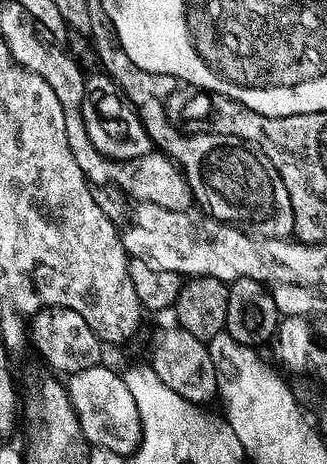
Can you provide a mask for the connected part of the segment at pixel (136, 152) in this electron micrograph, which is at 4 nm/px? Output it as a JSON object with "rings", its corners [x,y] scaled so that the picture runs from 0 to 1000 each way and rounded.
{"rings":[[[303,159],[303,164],[263,164],[254,216],[254,254],[266,272],[269,295],[278,297],[284,315],[312,334],[343,345],[425,343],[465,328],[465,304],[450,289],[422,239],[410,226],[388,216],[355,175],[336,164]]]}

